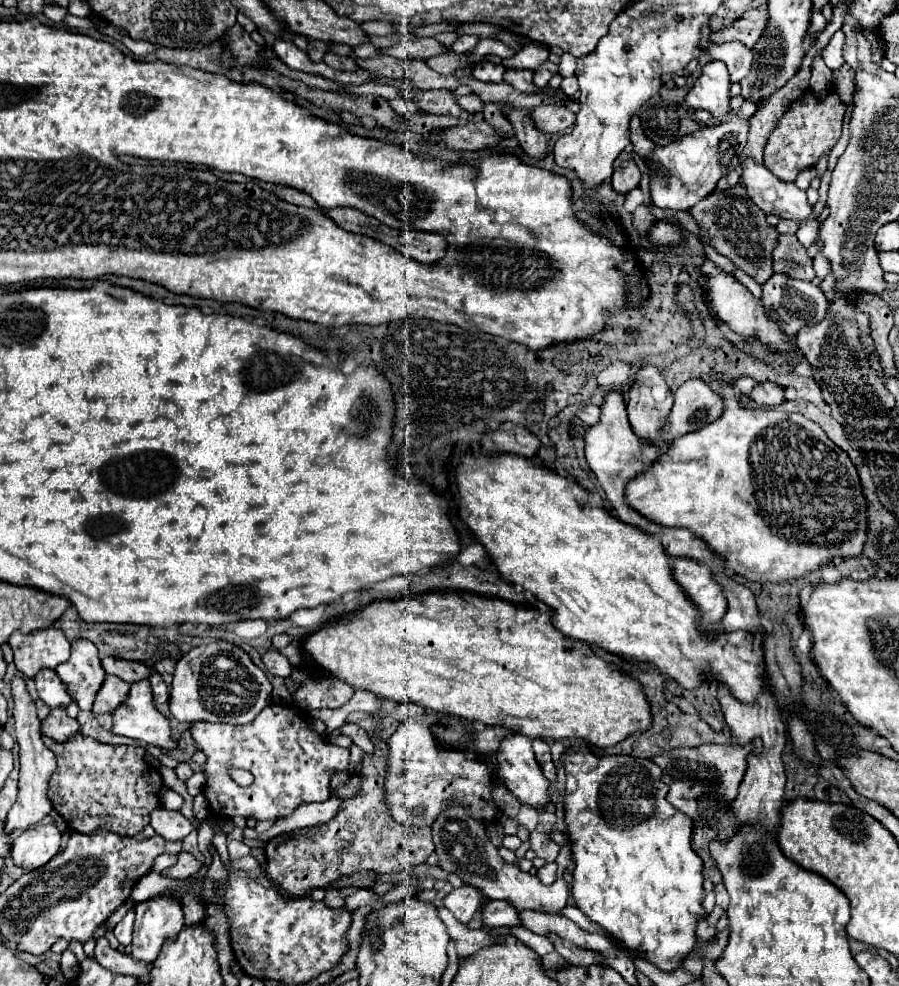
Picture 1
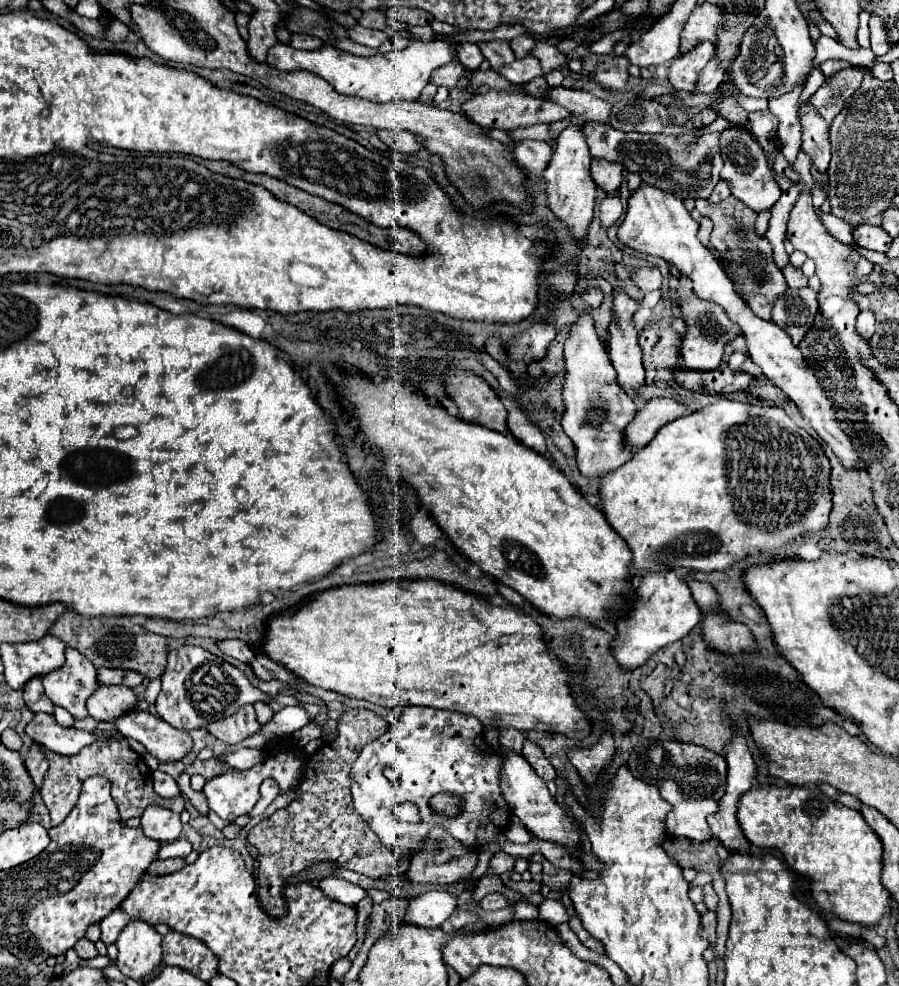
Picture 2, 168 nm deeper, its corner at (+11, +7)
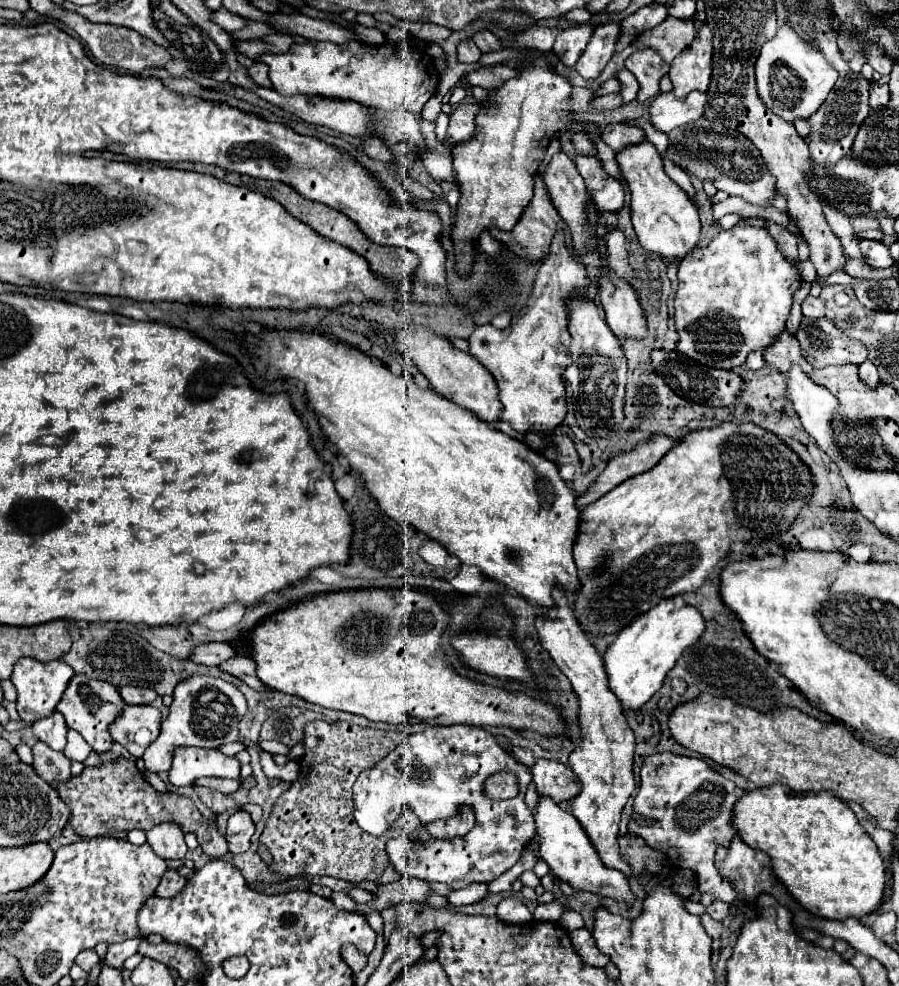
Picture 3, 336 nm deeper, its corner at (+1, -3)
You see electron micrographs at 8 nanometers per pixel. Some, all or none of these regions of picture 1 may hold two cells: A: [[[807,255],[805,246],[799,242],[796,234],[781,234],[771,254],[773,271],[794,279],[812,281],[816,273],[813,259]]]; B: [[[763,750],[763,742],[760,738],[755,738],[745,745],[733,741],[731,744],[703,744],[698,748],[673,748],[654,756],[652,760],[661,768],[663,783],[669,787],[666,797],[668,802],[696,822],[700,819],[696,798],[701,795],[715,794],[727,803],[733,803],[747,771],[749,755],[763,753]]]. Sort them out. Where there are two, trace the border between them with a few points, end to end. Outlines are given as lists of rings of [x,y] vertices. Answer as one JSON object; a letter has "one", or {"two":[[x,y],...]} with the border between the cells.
{"A":"one","B":"one"}

